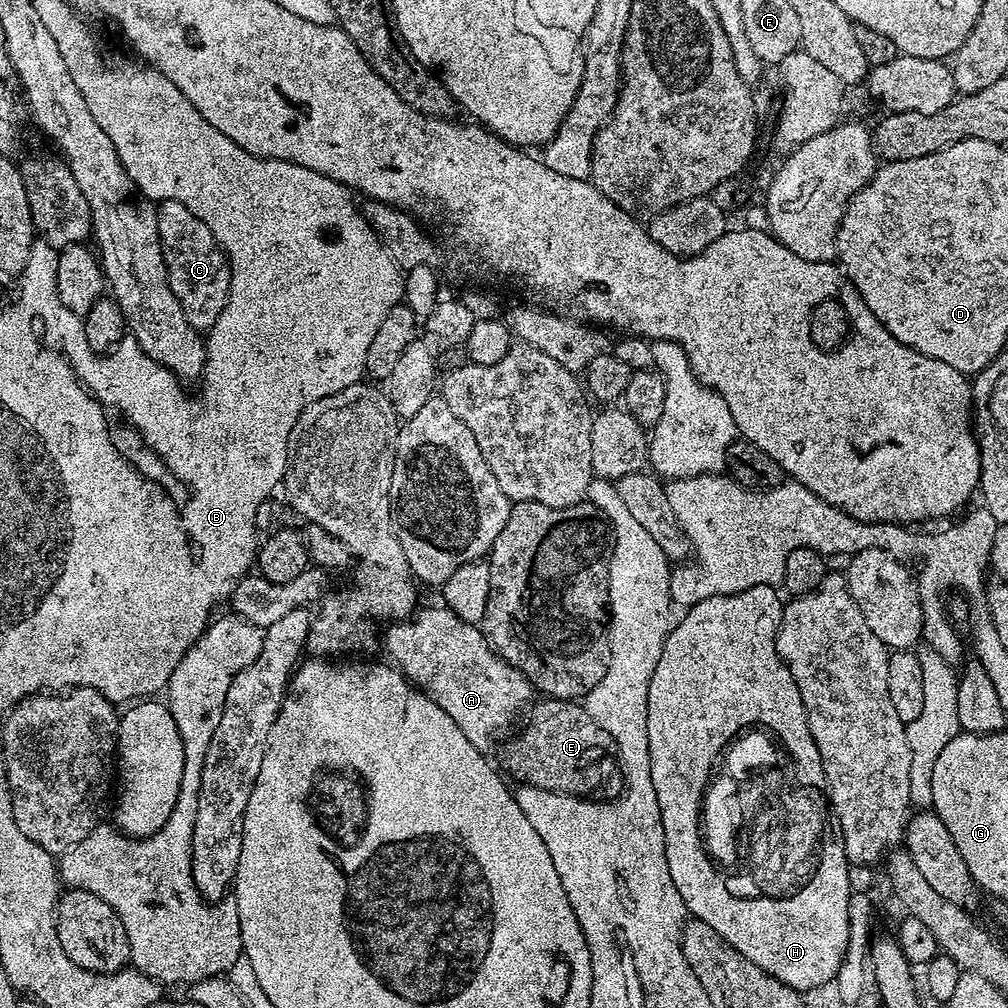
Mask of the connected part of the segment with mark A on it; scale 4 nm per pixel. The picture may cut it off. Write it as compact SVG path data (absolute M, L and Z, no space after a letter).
M421 607L411 619L391 623L384 634L384 648L388 651L387 659L402 673L405 680L419 688L450 718L454 718L454 726L470 738L470 742L478 751L491 753L491 748L499 742L500 736L509 735L508 727L516 720L516 715L529 707L534 696L532 683L514 666L510 666L486 642L483 632L474 624L462 622L449 608Z

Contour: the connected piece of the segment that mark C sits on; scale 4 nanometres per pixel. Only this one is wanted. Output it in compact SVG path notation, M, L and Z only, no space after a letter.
M159 201L156 217L158 218L161 246L164 248L164 260L168 266L170 290L174 290L174 298L178 298L178 306L182 306L182 314L186 314L186 322L189 326L201 334L207 333L222 314L230 294L232 269L228 266L227 255L214 238L214 234L210 232L209 226L206 226L206 223L200 221L194 214L190 214L190 210L186 210L186 206L182 206L182 202Z

